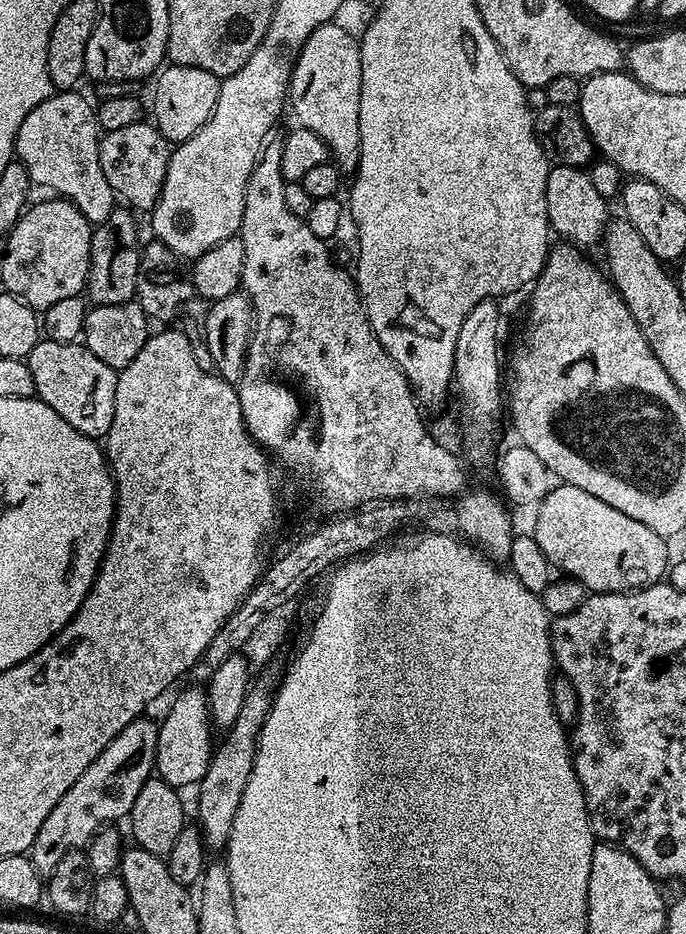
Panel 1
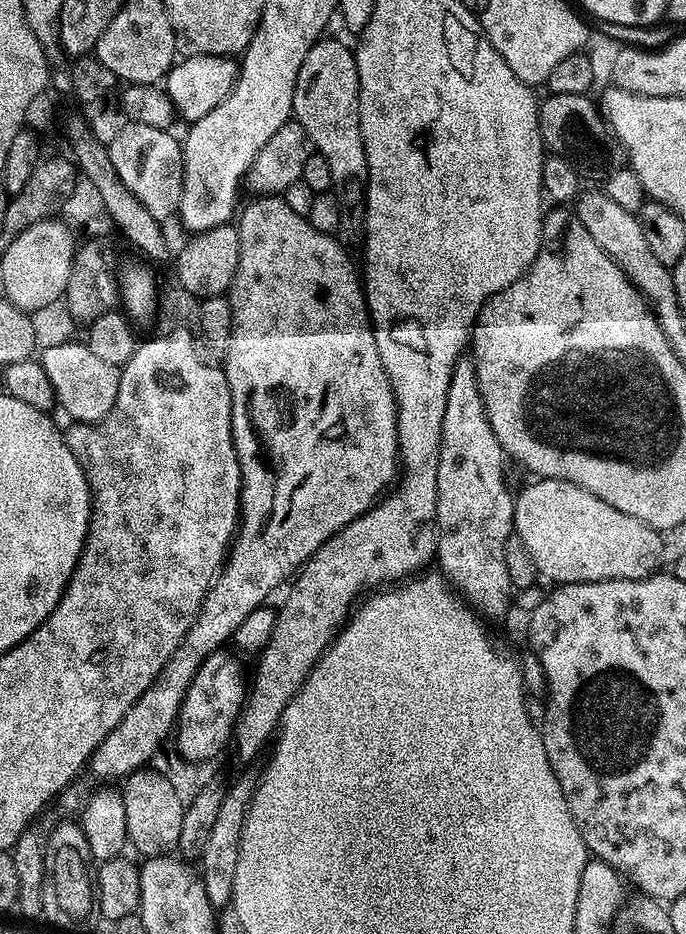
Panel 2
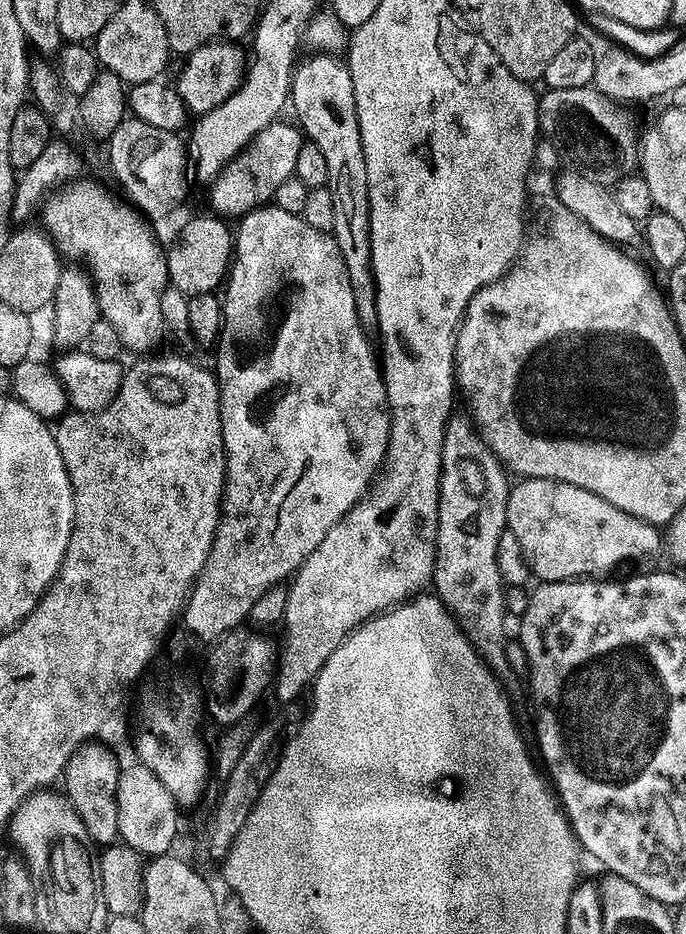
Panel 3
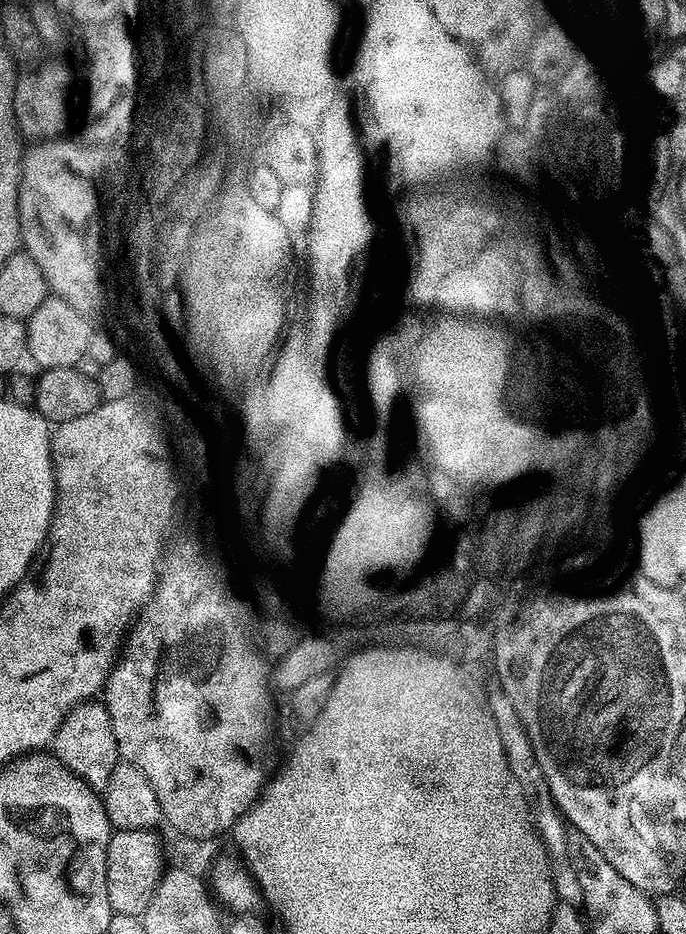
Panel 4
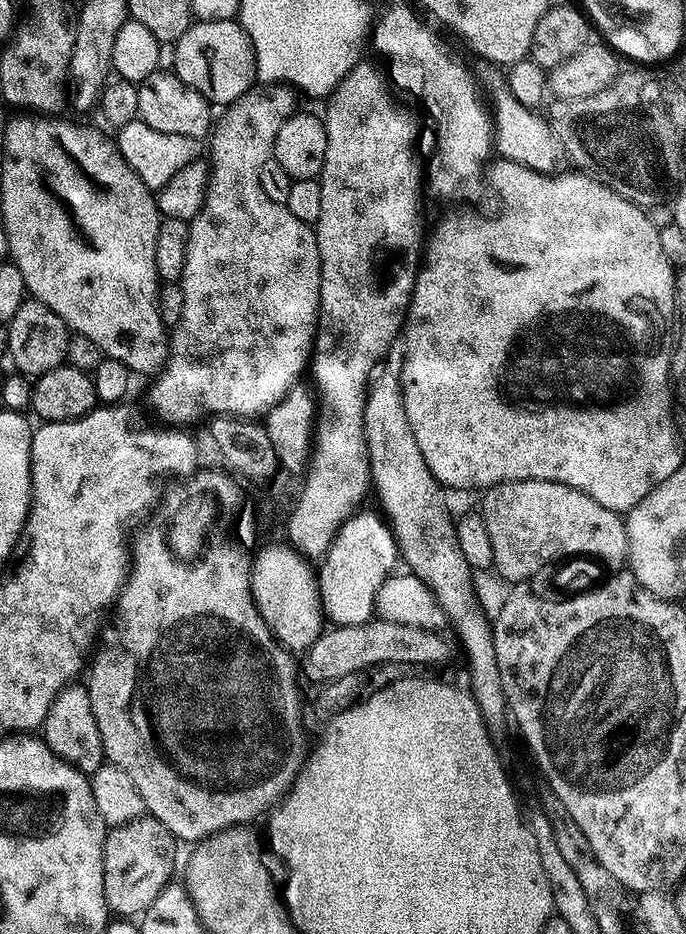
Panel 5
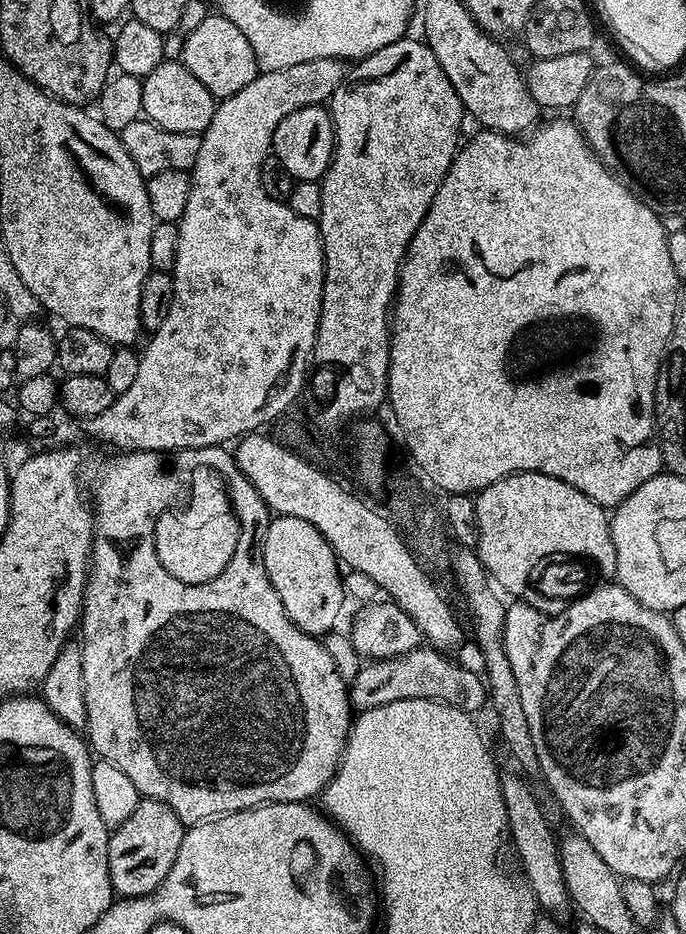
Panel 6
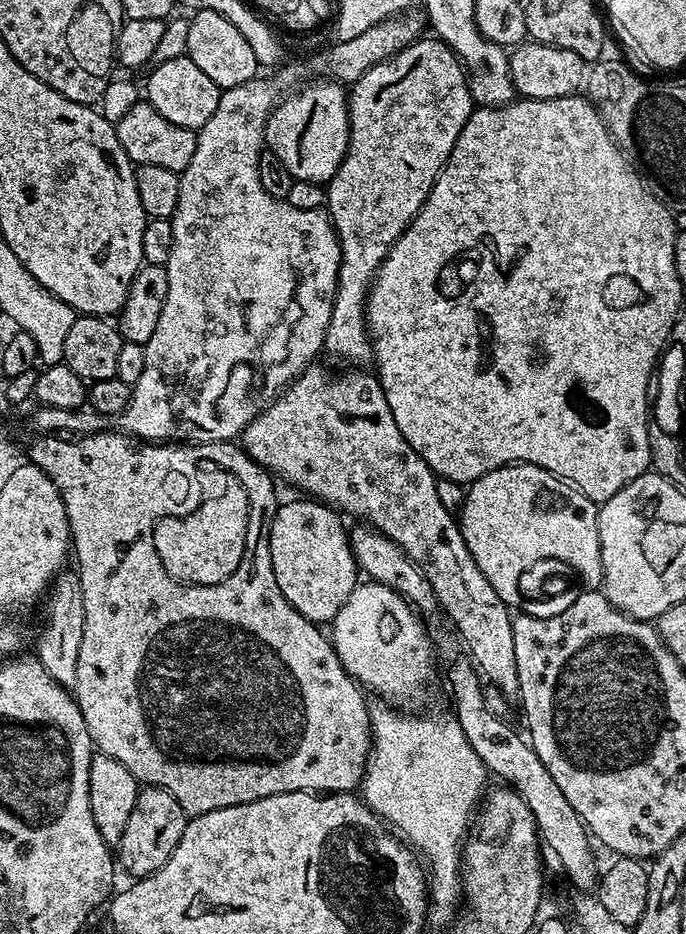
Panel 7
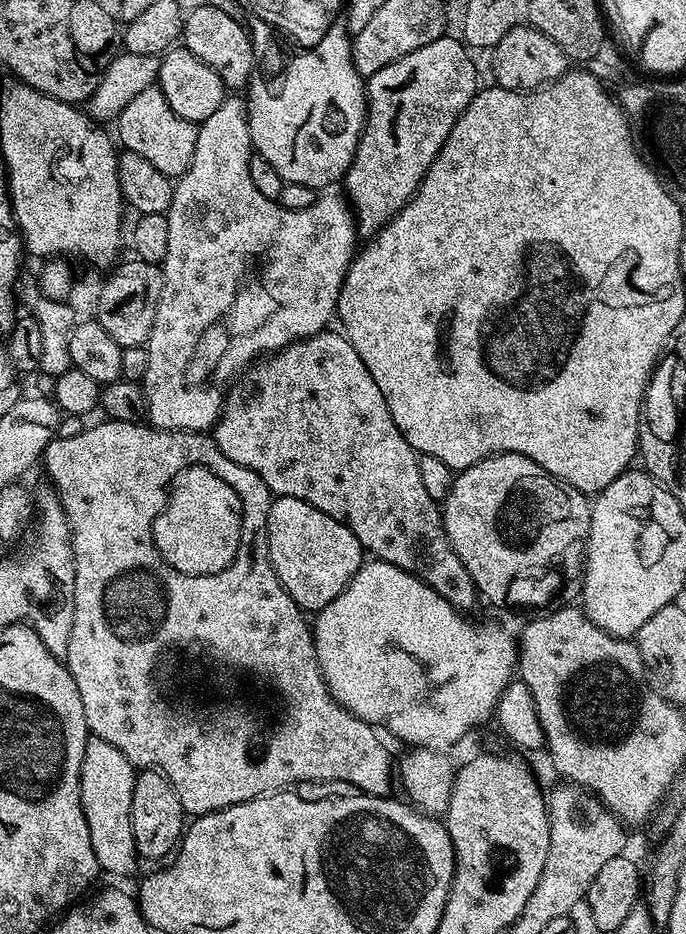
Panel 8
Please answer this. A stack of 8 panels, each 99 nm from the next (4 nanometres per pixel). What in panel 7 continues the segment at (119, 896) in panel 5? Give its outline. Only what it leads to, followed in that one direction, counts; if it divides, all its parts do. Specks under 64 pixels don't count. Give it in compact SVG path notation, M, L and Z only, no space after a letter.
M141 787L134 798L134 810L130 810L126 830L122 830L118 845L119 867L123 871L125 868L132 878L154 874L170 858L174 846L178 846L189 819L188 813L178 806L178 798L174 798L174 794L165 788Z

